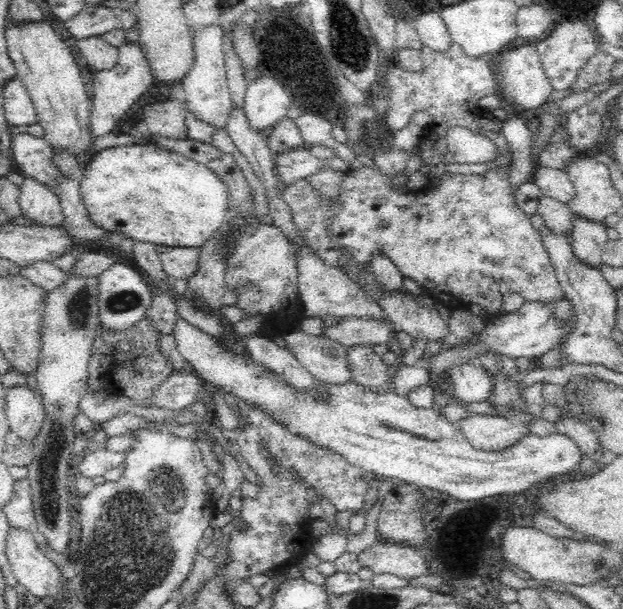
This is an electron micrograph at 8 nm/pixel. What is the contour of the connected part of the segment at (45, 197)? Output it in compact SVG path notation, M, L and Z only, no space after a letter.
M27 177L20 185L19 206L21 222L49 227L61 226L64 221L59 196L35 178Z

